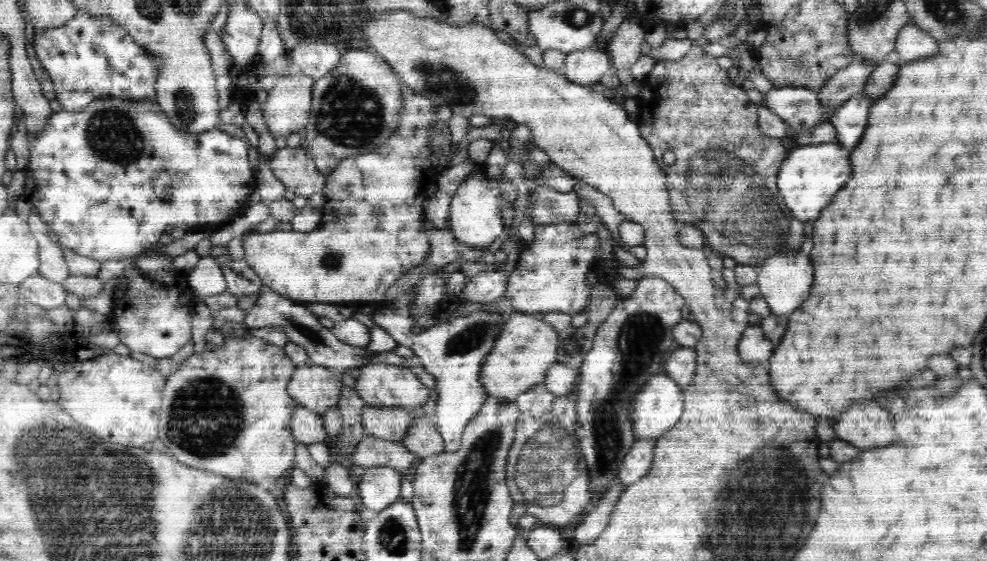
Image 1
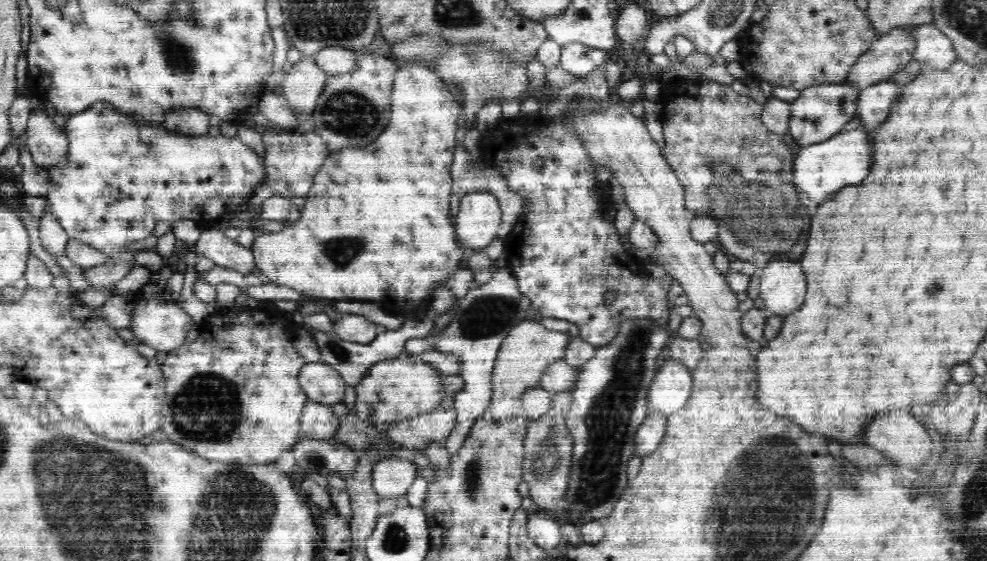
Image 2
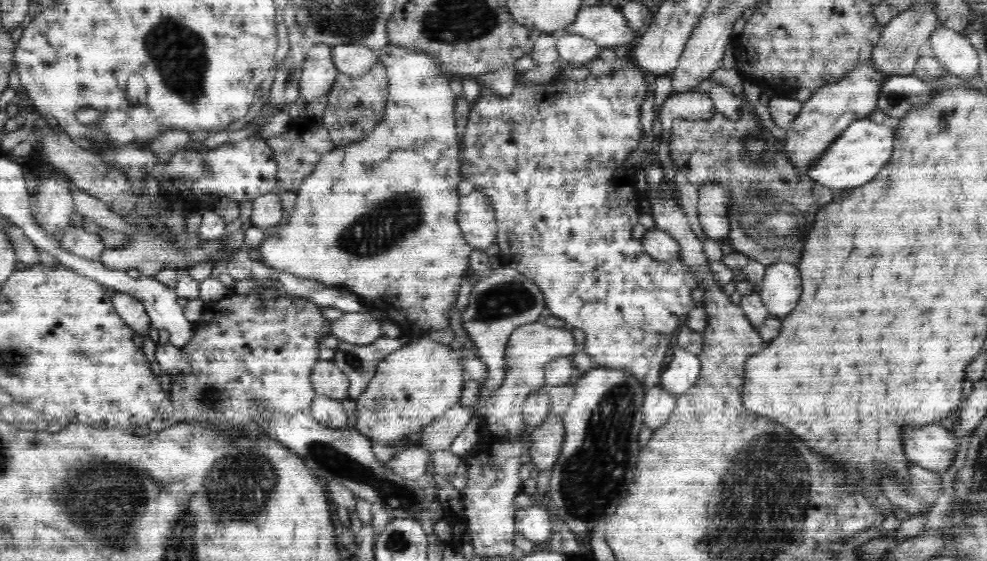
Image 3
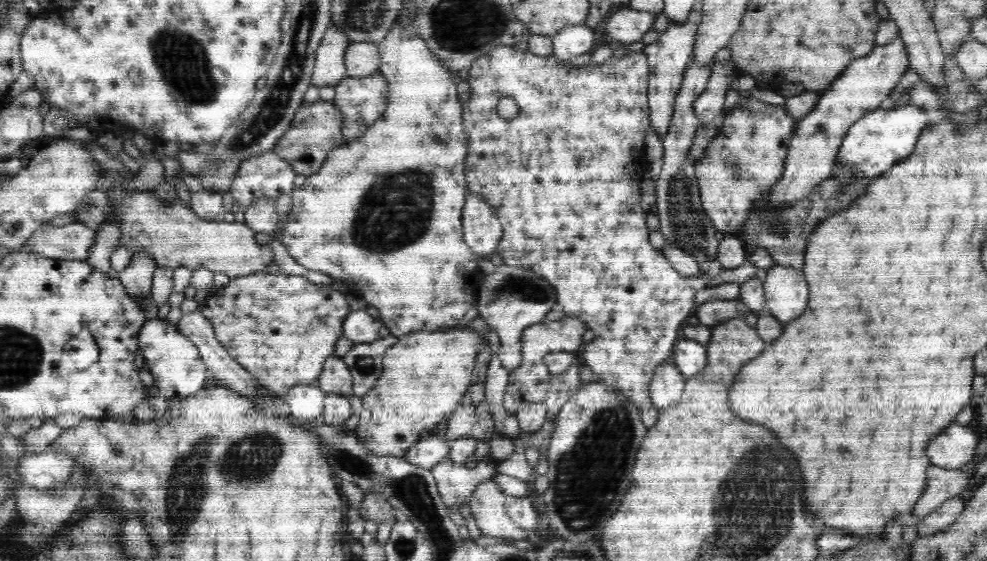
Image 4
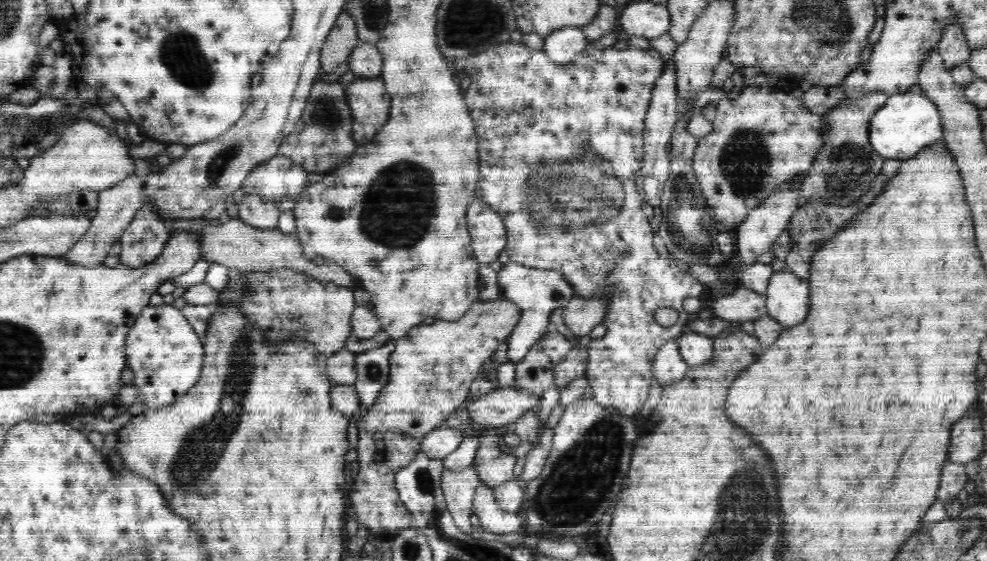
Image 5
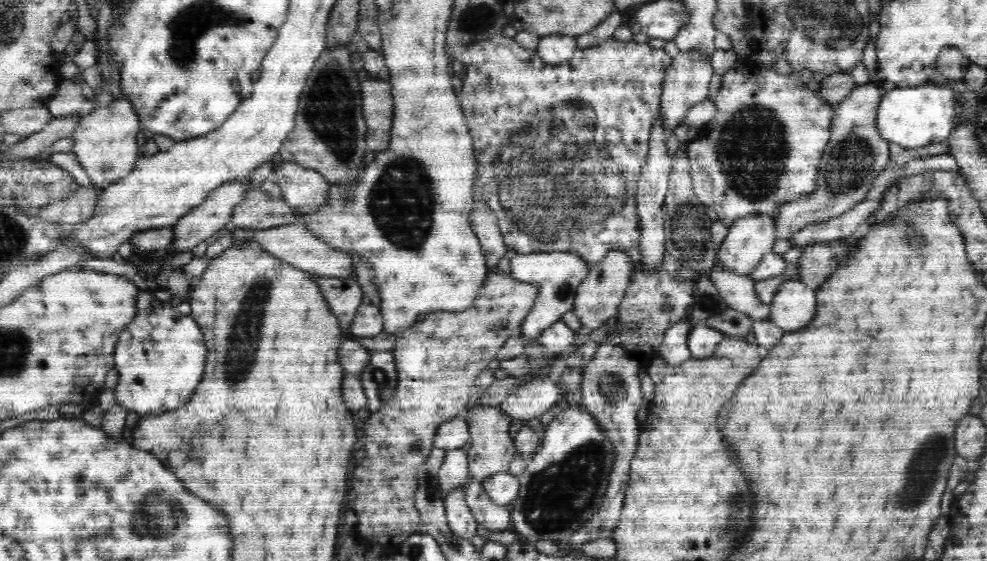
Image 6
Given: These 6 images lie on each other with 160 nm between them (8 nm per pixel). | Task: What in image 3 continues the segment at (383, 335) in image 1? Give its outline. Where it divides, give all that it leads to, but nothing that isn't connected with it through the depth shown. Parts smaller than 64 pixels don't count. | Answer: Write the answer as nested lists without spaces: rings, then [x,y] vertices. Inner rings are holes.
[[[380,337],[366,345],[338,342],[332,360],[349,378],[348,398],[357,399],[365,391],[382,360],[402,346],[398,338],[390,337]]]

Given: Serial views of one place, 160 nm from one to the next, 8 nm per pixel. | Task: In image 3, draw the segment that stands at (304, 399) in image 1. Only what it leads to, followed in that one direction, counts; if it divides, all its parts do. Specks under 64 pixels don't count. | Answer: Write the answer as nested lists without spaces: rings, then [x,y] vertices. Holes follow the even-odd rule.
[[[320,358],[313,368],[311,379],[316,395],[334,397],[339,401],[348,398],[349,378],[334,364],[332,359]]]

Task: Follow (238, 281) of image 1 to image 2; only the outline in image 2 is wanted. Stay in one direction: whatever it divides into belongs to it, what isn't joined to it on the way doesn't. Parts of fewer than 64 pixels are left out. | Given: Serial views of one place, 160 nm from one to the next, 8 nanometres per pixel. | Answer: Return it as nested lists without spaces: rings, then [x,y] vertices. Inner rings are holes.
[[[217,222],[202,227],[202,234],[197,244],[192,246],[197,256],[210,258],[215,266],[226,266],[242,276],[256,272],[256,263],[251,249],[238,245],[228,239],[218,227]]]

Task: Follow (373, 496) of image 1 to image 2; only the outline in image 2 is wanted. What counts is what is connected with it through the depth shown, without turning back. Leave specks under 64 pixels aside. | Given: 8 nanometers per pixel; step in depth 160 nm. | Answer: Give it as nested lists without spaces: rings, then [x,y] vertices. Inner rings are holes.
[[[411,457],[403,458],[388,458],[378,461],[373,467],[371,472],[371,479],[374,492],[377,497],[382,500],[386,498],[400,498],[407,494],[407,490],[417,477],[417,465],[412,461]]]

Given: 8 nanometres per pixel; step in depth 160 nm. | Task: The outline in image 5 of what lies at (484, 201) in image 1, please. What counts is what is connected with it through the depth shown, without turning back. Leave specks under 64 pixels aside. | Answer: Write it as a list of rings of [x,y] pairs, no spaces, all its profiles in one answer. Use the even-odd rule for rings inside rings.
[[[476,200],[470,204],[465,219],[479,262],[489,264],[497,260],[507,243],[507,230],[500,216],[489,205]]]

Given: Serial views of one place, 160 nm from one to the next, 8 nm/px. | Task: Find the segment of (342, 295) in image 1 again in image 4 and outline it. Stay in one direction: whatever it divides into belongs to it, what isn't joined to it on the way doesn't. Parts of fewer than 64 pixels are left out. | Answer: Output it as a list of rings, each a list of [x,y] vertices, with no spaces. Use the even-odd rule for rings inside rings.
[[[399,17],[386,34],[386,38],[378,44],[381,56],[379,71],[386,77],[388,87],[388,104],[386,116],[378,120],[378,124],[370,126],[360,139],[344,144],[342,147],[334,148],[329,158],[322,164],[318,173],[308,177],[305,184],[294,188],[290,197],[293,201],[283,233],[281,234],[282,244],[291,254],[291,257],[308,270],[327,275],[336,281],[344,281],[349,286],[352,294],[364,298],[368,306],[376,306],[380,312],[380,318],[384,326],[390,328],[392,336],[402,338],[410,332],[436,332],[442,326],[456,326],[458,320],[462,320],[464,314],[472,308],[475,302],[478,288],[483,278],[480,276],[478,266],[479,257],[465,244],[463,236],[463,208],[466,198],[470,192],[466,183],[466,163],[469,158],[469,134],[464,125],[462,114],[463,104],[458,100],[458,92],[454,86],[454,80],[450,78],[448,70],[442,66],[443,62],[430,52],[428,45],[423,38],[408,36],[399,24]]]

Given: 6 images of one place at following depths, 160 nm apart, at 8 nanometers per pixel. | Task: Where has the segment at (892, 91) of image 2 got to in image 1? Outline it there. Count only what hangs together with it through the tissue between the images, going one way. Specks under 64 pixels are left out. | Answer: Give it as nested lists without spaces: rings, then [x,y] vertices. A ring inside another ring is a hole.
[[[864,93],[849,98],[834,112],[832,120],[836,131],[836,140],[845,148],[854,148],[864,136],[864,126],[869,120],[869,108],[877,100],[876,97]]]

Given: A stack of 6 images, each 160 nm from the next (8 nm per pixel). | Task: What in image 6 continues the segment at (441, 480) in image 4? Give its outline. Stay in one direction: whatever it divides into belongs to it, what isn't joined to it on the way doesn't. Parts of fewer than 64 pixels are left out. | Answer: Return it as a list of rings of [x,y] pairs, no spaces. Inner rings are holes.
[[[468,484],[451,490],[445,496],[445,513],[452,532],[468,541],[476,535],[478,523],[474,518],[474,513],[467,505],[466,488],[468,488]]]

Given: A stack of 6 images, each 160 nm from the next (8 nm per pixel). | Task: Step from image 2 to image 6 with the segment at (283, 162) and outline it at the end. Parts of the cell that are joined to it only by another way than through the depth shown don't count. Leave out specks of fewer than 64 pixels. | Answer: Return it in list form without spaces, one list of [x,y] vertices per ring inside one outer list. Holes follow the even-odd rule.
[[[327,47],[314,62],[310,76],[303,85],[302,94],[299,96],[298,112],[294,124],[294,130],[283,141],[283,148],[280,150],[282,160],[290,163],[297,163],[303,168],[318,171],[328,183],[341,190],[354,190],[361,183],[370,155],[367,151],[366,123],[362,106],[360,106],[360,80],[356,72],[352,70],[350,52],[346,48]]]

